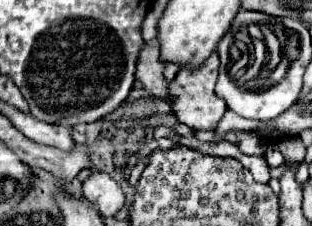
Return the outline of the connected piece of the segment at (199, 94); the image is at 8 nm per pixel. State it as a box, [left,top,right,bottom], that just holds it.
[169,51,227,129]

